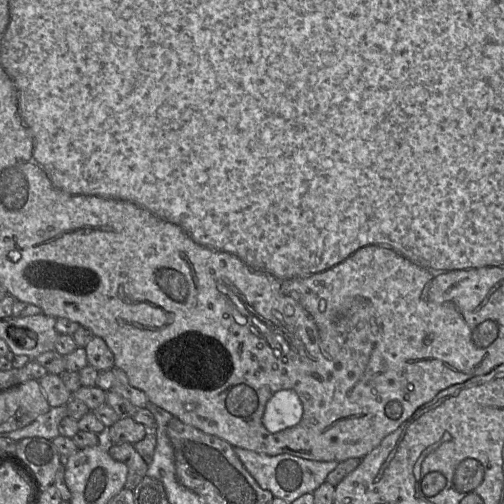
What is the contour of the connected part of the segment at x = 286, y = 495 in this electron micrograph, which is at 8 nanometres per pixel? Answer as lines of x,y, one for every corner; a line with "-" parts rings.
234,447
234,451
247,471
263,489
269,490
274,497
284,499
289,503
305,493
313,493
326,481
328,474
339,463
309,460
286,453
270,456
240,447

